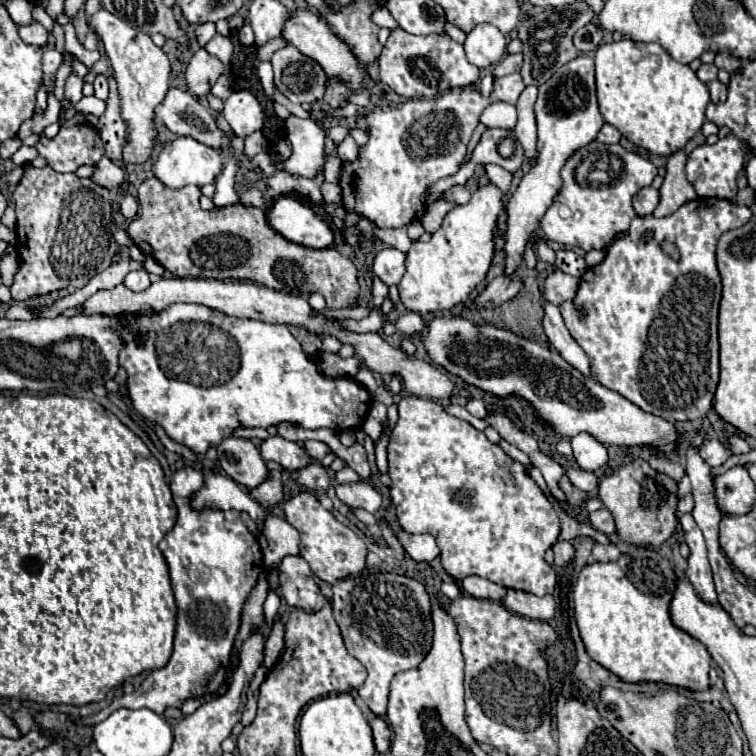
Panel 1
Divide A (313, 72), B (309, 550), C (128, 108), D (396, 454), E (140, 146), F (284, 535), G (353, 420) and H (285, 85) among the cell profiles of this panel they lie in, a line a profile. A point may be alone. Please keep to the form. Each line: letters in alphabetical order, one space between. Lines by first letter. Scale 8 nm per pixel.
A H
B
C E
D
F
G

